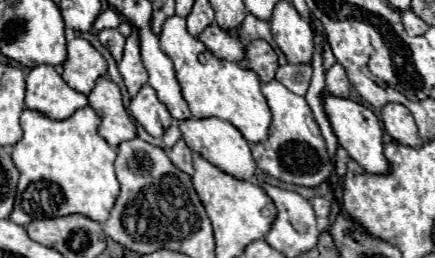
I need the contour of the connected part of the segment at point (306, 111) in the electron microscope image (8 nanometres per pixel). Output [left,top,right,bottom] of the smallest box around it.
[250,79,332,187]

